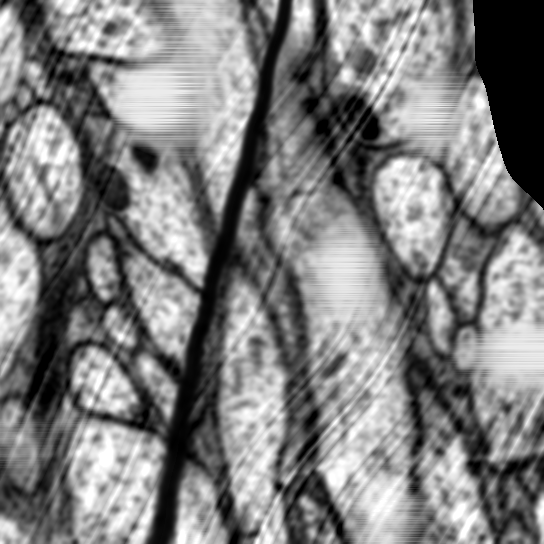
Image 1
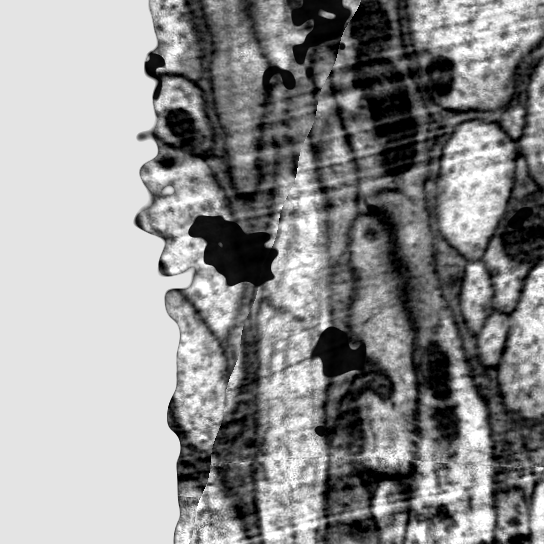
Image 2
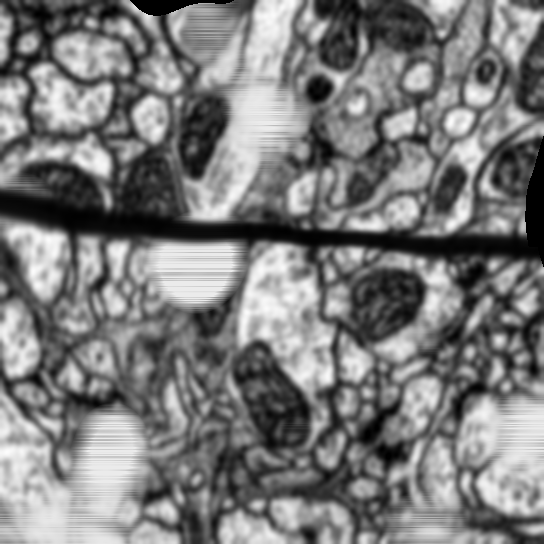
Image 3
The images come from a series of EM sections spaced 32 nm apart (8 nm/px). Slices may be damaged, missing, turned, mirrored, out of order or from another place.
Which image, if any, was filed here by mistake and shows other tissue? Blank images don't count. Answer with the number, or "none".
3

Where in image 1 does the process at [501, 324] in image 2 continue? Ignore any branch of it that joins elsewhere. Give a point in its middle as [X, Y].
[465, 351]

